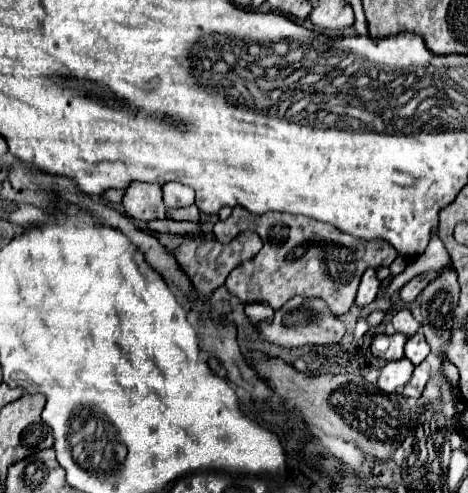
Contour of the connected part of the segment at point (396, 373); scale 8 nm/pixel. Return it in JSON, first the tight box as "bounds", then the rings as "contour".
{"bounds":[375,358,415,394],"contour":[[[401,358],[397,362],[387,362],[381,368],[381,374],[379,374],[379,380],[375,386],[385,394],[393,394],[397,388],[401,388],[409,382],[413,368],[415,366],[409,364],[409,360],[405,360],[405,358]]]}

